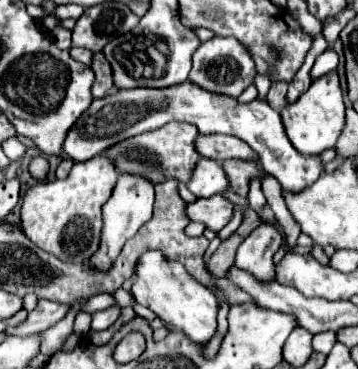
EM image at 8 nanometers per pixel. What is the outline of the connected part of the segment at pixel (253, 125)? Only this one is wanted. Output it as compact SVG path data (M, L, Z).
M184 82L170 88L134 88L134 90L120 90L118 94L110 94L104 98L96 98L92 106L76 120L76 126L68 130L62 150L74 162L86 162L108 146L122 142L126 138L152 132L172 120L186 120L194 124L200 134L232 134L244 140L252 150L260 154L260 162L268 174L272 174L282 190L286 192L302 192L310 184L316 182L322 174L322 160L320 156L304 156L300 154L288 136L284 134L284 124L280 112L272 110L268 102L254 100L250 104L238 104L236 98L228 98L222 94L212 94L200 90L192 82Z

